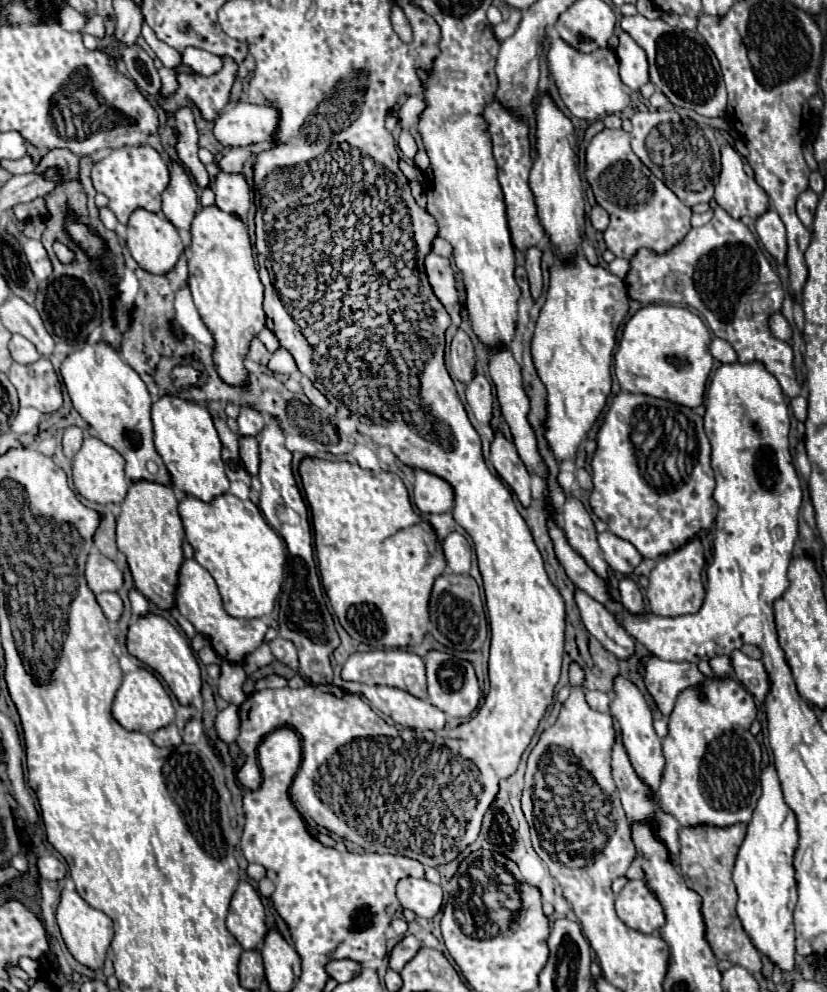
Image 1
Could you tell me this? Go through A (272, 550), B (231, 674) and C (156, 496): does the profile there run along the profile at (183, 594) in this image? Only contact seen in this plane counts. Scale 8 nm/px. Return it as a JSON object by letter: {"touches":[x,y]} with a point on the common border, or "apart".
{"A":{"touches":[220,595]},"B":{"touches":[231,662]},"C":{"touches":[177,582]}}

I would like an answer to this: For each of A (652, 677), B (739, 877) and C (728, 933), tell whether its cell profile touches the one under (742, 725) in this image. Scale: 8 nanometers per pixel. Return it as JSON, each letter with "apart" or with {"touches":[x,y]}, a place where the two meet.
{"A":{"touches":[678,696]},"B":{"touches":[759,796]},"C":{"touches":[713,826]}}

